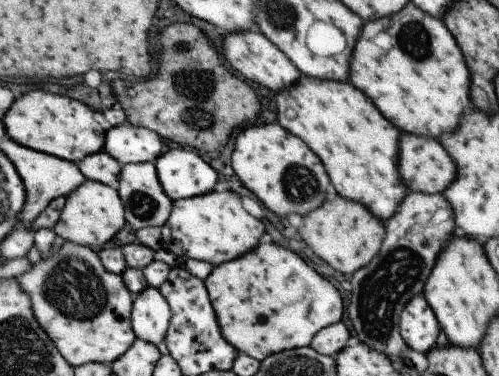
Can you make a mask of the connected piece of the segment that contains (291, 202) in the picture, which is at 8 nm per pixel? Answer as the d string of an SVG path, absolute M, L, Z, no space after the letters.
M277 123L244 126L239 129L230 155L230 165L241 184L273 214L303 216L327 198L329 179L319 158L303 141Z

